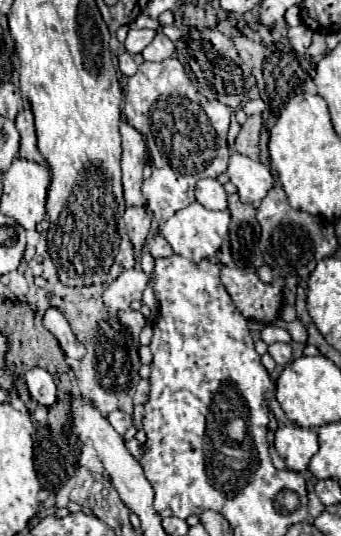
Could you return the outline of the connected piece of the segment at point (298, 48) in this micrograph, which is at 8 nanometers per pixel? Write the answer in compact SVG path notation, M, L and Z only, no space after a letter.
M301 23L299 26L290 27L288 30L288 40L298 55L306 53L307 44L311 40L311 30L304 28L304 25Z

